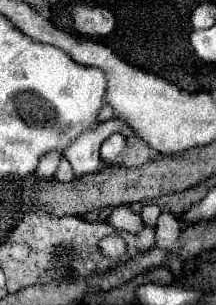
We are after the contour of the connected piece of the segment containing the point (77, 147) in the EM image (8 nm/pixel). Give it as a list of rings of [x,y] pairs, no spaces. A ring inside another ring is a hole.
[[[113,117],[107,123],[99,123],[93,131],[85,131],[79,135],[65,151],[67,161],[73,167],[75,177],[95,173],[101,167],[101,157],[99,157],[99,147],[101,143],[115,131],[125,131],[127,123]]]

